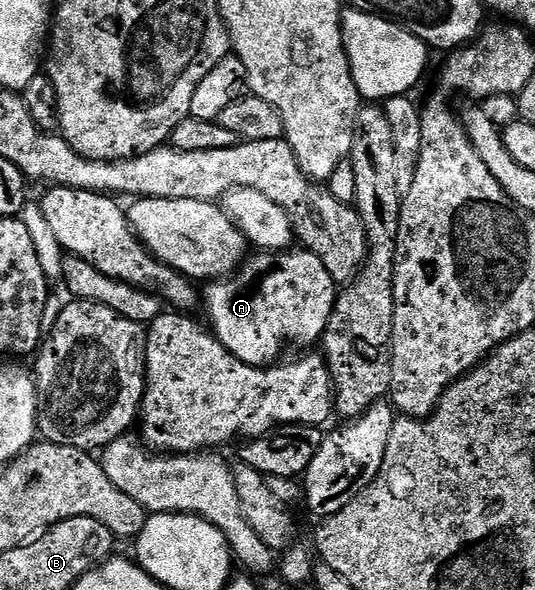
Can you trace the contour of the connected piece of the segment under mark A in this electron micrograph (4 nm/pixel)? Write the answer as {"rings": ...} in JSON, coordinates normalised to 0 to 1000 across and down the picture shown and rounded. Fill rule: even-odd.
{"rings":[[[578,424],[475,431],[458,436],[439,461],[391,476],[378,512],[389,517],[396,564],[439,607],[469,620],[507,620],[529,602],[531,586],[583,590],[604,575],[624,529],[632,480]]]}

